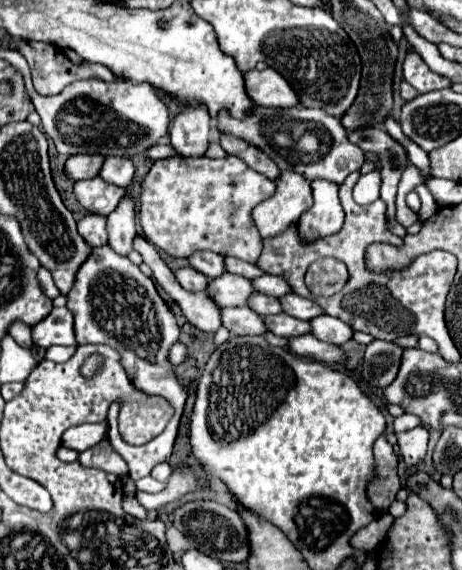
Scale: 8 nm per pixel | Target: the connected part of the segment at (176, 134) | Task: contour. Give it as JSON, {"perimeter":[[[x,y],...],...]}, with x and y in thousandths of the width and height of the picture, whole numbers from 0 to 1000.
{"perimeter":[[[396,184],[396,195],[374,209],[366,244],[396,275],[439,275],[452,254],[457,202],[439,184]]]}

